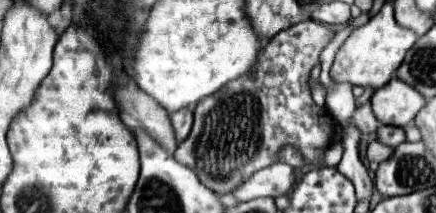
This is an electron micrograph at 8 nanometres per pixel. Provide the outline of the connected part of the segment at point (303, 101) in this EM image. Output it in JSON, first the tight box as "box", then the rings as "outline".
{"box":[174,19,334,195],"outline":[[[312,19],[274,35],[248,75],[230,81],[198,103],[194,127],[188,139],[174,151],[178,163],[190,167],[208,189],[226,195],[254,171],[272,165],[278,149],[284,145],[298,147],[308,161],[320,159],[332,143],[332,129],[330,115],[312,101],[308,75],[320,63],[320,51],[334,35],[330,27]]]}

